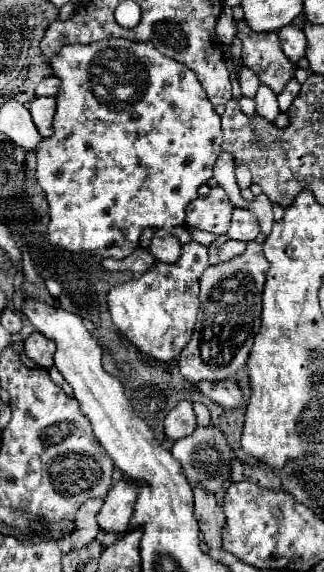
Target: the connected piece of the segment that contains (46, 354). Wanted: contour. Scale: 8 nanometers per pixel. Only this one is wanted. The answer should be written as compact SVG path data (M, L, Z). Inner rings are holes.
M32 332L26 340L24 340L24 352L30 360L34 360L38 366L42 368L50 368L54 364L52 356L54 356L54 342L48 340L46 336L42 336L40 332Z

